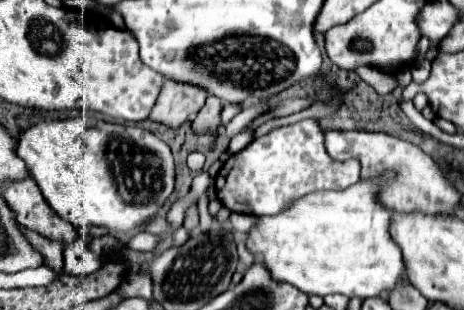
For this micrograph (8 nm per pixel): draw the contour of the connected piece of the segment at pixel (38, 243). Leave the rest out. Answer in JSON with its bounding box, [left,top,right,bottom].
[22,228,64,270]

